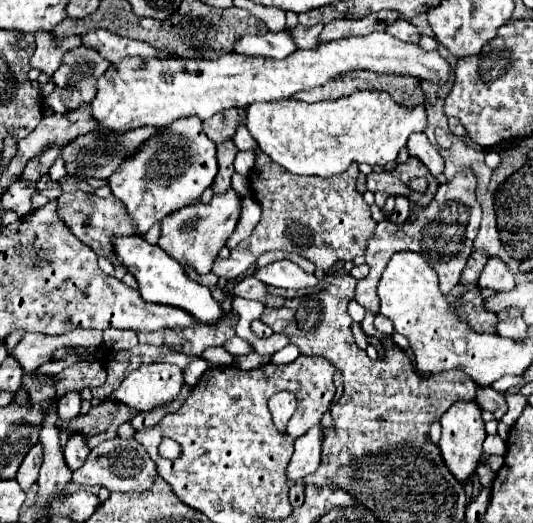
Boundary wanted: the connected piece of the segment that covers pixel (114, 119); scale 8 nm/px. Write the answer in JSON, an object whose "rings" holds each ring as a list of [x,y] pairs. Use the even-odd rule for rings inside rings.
{"rings":[[[386,32],[332,40],[316,50],[296,50],[282,60],[254,58],[246,54],[226,54],[216,60],[132,56],[110,64],[110,68],[98,78],[92,116],[100,122],[100,128],[108,132],[124,132],[140,126],[168,126],[190,116],[206,120],[232,106],[244,108],[256,100],[274,102],[290,98],[300,90],[324,86],[328,80],[350,70],[412,76],[436,86],[448,84],[452,76],[448,60],[438,52],[426,52],[418,44],[396,40]]]}

